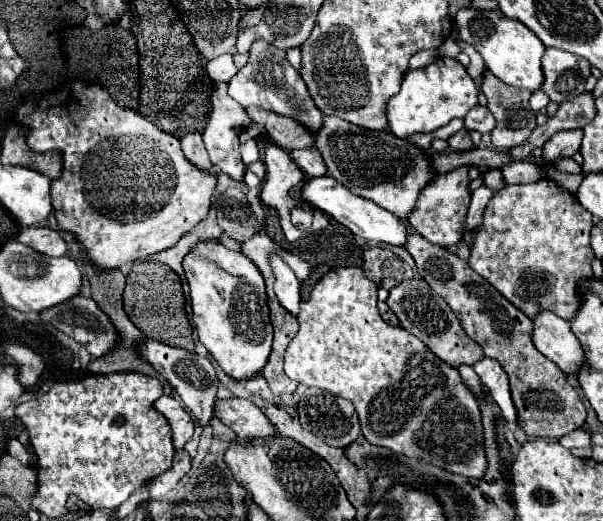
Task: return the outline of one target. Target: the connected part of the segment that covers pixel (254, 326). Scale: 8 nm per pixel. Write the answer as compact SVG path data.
M202 241L198 243L182 261L190 299L192 299L192 321L196 325L196 333L200 343L212 353L218 365L224 369L226 375L234 379L250 379L262 371L266 359L272 351L272 325L268 317L266 305L266 285L258 267L242 253L224 247L220 241Z

